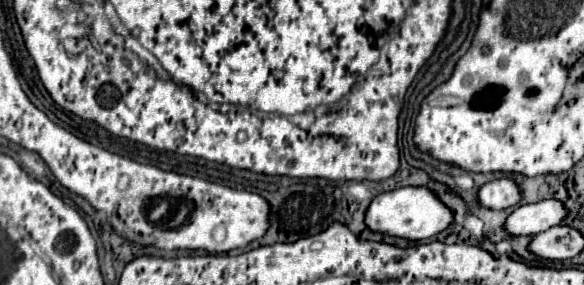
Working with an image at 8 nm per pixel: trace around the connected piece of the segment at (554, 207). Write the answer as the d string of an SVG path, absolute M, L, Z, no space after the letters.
M540 200L534 204L518 206L506 220L506 230L512 236L526 236L526 234L540 234L552 226L562 224L568 210L560 200Z

